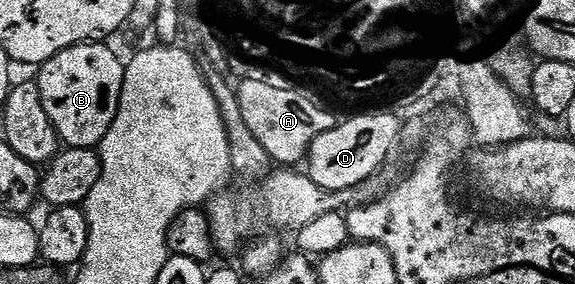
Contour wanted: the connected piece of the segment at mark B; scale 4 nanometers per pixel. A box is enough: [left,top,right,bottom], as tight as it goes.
[38,42,125,149]

